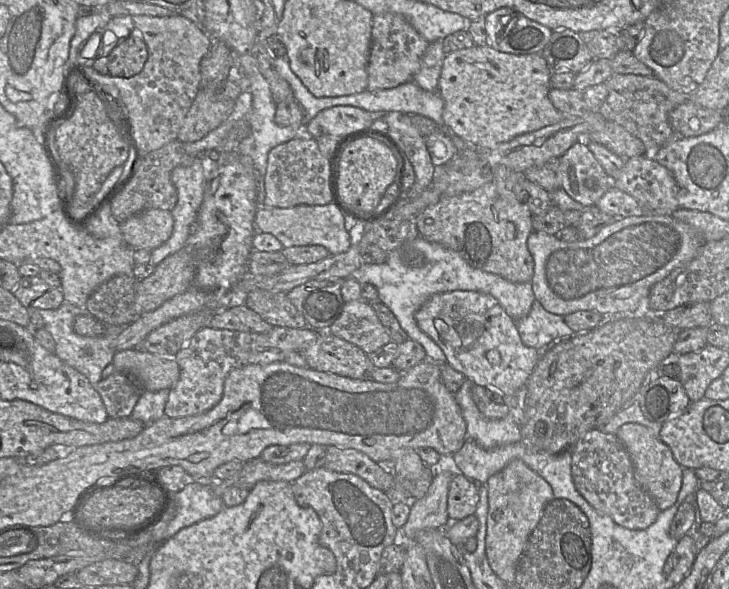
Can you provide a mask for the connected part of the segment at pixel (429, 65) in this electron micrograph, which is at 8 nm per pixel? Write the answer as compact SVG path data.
M441 40L430 42L413 81L426 91L438 92L438 82L445 56Z

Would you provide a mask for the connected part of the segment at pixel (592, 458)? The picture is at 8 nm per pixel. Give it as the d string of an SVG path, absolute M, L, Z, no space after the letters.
M594 429L582 436L572 450L571 473L577 491L618 525L642 530L656 521L660 509L636 482L631 458L615 435Z

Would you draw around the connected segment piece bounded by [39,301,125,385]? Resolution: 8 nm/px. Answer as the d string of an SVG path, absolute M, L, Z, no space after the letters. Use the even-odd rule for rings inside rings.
M66 301L58 309L39 309L44 328L50 332L55 341L55 354L65 364L85 375L92 385L96 385L102 379L103 369L113 361L117 352L115 339L122 333L125 326L106 325L106 333L101 337L80 336L73 330L73 322L77 315L84 313L90 313L86 307L77 307Z

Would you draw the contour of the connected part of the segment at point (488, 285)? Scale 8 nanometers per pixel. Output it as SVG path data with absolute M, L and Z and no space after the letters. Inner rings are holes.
M421 236L389 252L388 259L383 264L364 263L352 273L352 277L360 284L374 285L379 292L379 300L392 311L400 326L407 333L408 338L421 344L429 359L441 364L446 363L444 352L428 335L419 329L414 317L416 311L431 296L456 290L489 294L497 299L504 311L514 321L526 317L536 300L531 283L514 283L496 274L475 269L457 252L438 243L429 242ZM409 251L422 252L425 257L425 264L419 268L406 266L404 264L404 254Z

